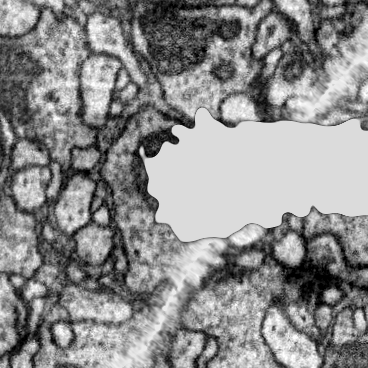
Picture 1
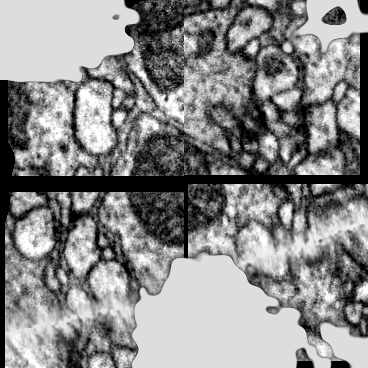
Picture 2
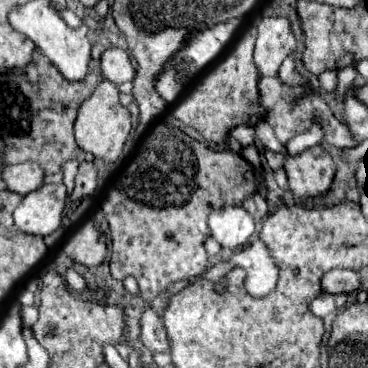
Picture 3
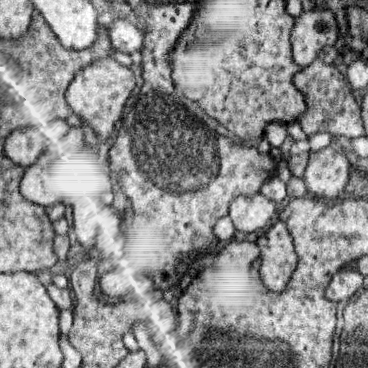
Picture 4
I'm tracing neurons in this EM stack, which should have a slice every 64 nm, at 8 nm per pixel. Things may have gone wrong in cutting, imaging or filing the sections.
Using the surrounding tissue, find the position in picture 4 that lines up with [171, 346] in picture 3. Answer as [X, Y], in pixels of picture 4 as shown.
[185, 333]

